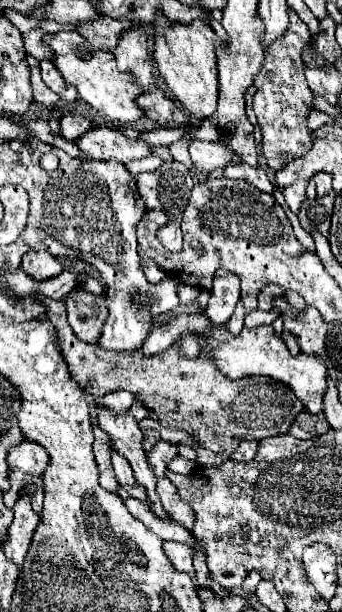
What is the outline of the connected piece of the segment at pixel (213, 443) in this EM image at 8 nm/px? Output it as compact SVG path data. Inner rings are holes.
M42 295L48 309L48 319L54 323L62 347L64 361L72 373L72 379L96 397L124 389L130 391L136 401L158 415L158 423L170 429L184 429L194 435L202 447L232 455L244 439L264 439L288 433L296 415L304 409L300 399L280 381L268 377L244 377L238 381L220 375L220 371L208 363L204 355L186 359L176 343L164 353L144 357L142 351L118 353L104 351L98 345L76 339L66 321L66 305Z

